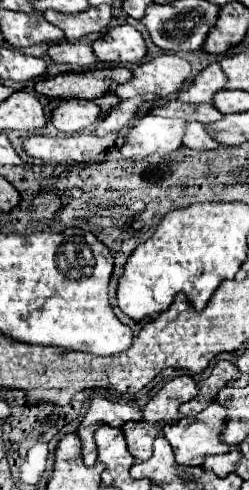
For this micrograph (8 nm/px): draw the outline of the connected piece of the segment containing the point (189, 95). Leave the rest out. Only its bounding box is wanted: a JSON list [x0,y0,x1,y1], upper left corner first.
[178,62,226,104]

